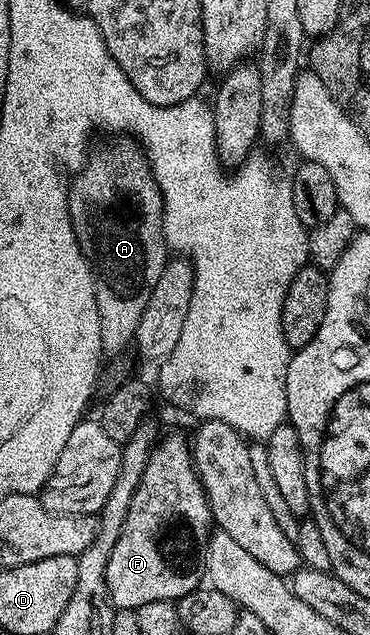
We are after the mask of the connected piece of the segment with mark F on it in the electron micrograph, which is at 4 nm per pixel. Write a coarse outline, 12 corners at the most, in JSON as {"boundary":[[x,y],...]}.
{"boundary":[[191,444],[150,453],[106,588],[119,611],[204,583],[210,502]]}

